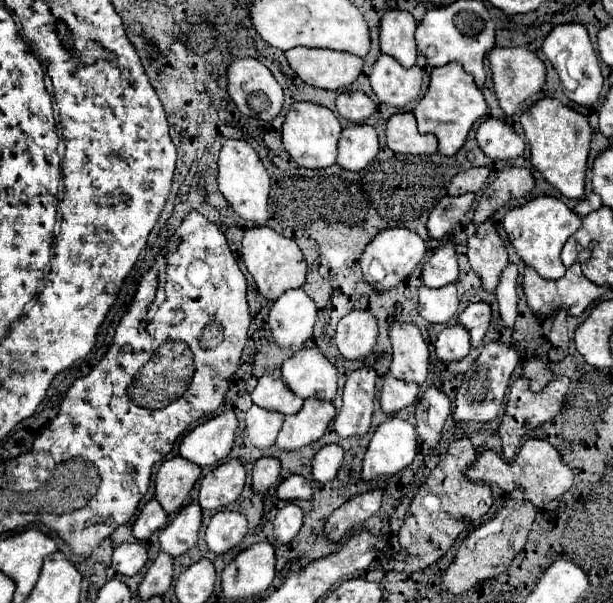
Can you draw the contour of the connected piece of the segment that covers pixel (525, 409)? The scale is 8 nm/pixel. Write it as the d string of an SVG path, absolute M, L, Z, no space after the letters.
M519 377L511 385L509 399L507 399L507 407L505 407L505 413L503 413L503 421L499 425L499 437L501 437L501 443L503 443L503 457L515 457L515 453L517 453L517 449L521 445L521 439L529 431L533 431L537 425L553 419L561 411L561 405L563 405L565 395L569 391L569 383L571 381L567 377L557 377L555 381L551 381L539 393L529 391L529 379L525 379L525 377Z

